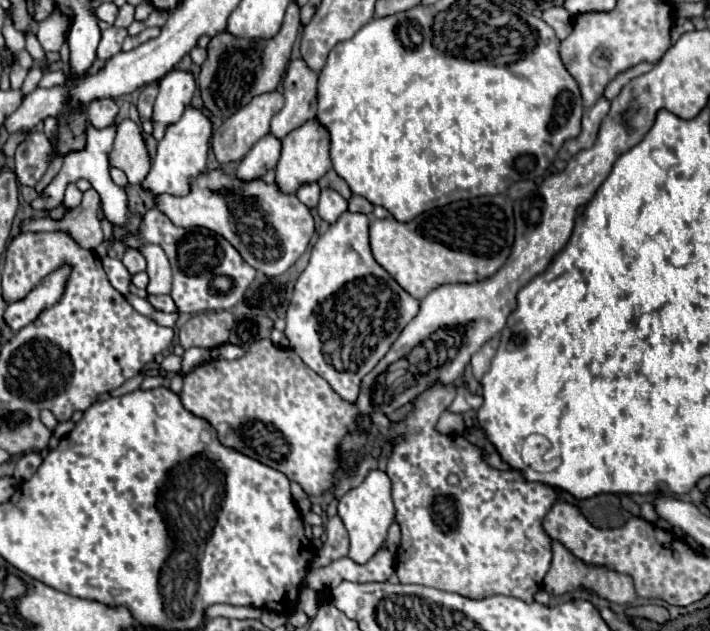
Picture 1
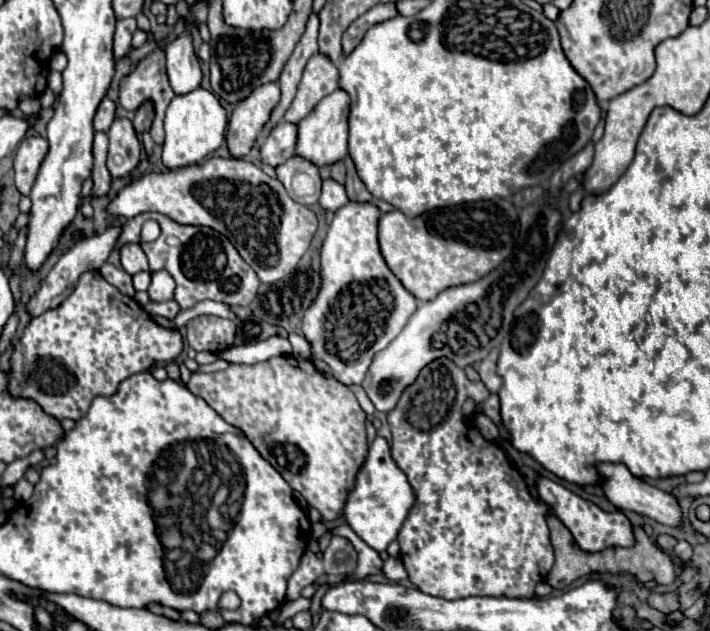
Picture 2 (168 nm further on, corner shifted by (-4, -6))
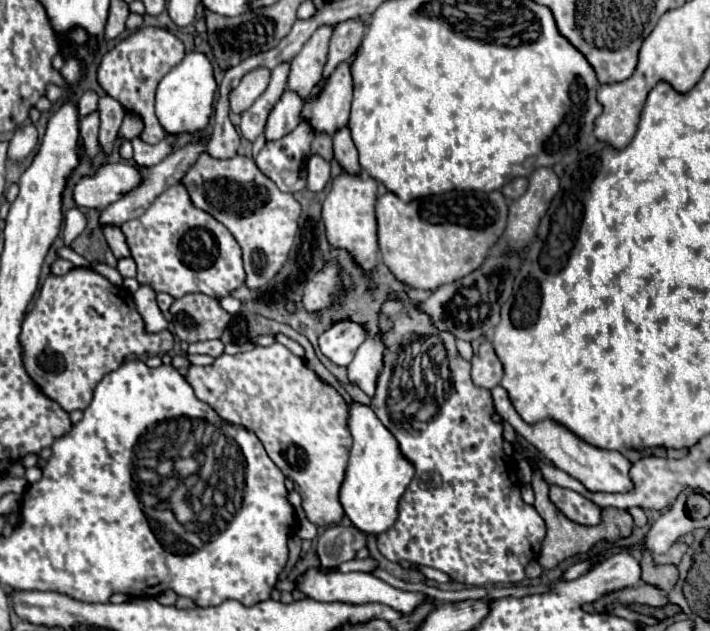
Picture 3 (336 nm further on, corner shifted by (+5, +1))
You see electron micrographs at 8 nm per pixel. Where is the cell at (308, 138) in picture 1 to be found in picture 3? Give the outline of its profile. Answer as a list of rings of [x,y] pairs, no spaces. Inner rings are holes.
[[[351,55],[333,71],[319,97],[307,99],[303,105],[301,117],[305,117],[317,133],[325,131],[333,135],[349,121],[353,99],[353,77],[349,73],[349,61],[353,61],[353,57],[355,55]]]

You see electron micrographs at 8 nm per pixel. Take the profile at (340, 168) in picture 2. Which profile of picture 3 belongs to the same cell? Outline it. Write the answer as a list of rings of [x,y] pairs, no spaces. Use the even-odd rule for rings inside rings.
[[[319,133],[313,143],[311,143],[311,153],[321,155],[325,161],[333,159],[333,147],[331,147],[331,135],[329,133]]]

